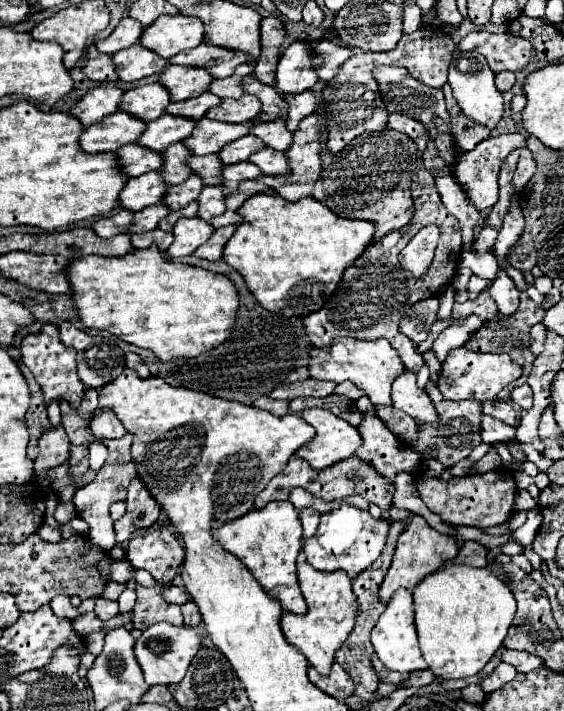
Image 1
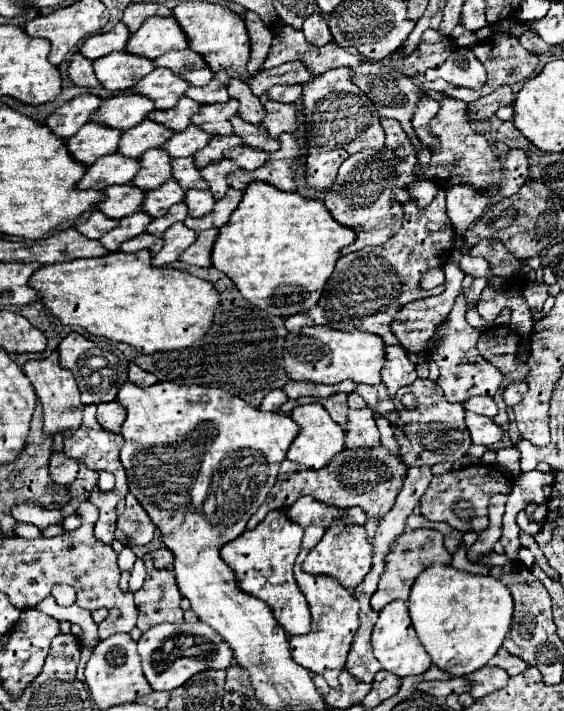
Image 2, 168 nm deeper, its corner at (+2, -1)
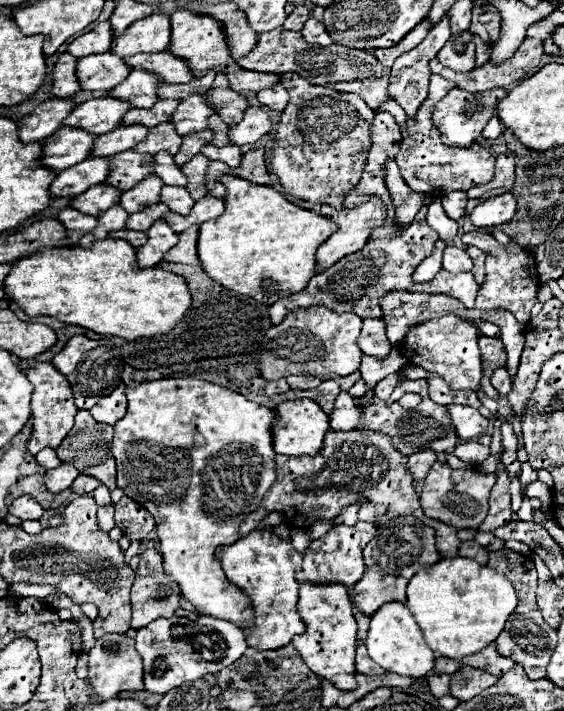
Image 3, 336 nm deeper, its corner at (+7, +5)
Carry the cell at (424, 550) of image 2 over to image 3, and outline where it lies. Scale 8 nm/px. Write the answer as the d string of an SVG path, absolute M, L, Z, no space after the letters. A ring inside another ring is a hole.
M399 516L395 520L389 520L387 524L377 528L377 534L363 548L363 562L365 562L365 574L353 586L351 596L353 596L353 606L359 612L371 616L387 602L405 602L405 588L409 580L421 568L439 562L439 552L435 548L435 530L425 526L415 516Z

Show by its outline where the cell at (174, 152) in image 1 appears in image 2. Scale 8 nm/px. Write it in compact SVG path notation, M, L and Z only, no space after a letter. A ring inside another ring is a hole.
M152 148L144 156L140 156L140 172L132 180L142 190L156 190L166 180L172 178L172 166L170 156L162 148Z

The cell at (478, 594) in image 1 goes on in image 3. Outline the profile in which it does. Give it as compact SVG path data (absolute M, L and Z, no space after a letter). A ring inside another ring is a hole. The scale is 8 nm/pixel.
M453 556L453 558L439 560L431 568L423 568L421 572L417 572L411 578L411 582L407 586L405 606L415 616L419 628L425 634L427 644L431 646L431 650L435 654L447 656L447 658L453 658L453 660L461 660L465 656L471 656L471 654L483 650L487 644L497 640L497 636L501 634L507 618L513 614L513 610L517 606L517 594L515 594L513 584L503 574L499 574L499 572L491 570L489 566L479 564L471 558Z

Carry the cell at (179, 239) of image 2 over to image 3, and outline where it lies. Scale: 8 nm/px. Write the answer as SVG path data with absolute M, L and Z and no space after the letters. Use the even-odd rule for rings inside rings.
M155 220L155 224L147 230L147 242L137 250L139 268L157 266L163 260L163 254L175 246L179 236L163 224L163 220Z

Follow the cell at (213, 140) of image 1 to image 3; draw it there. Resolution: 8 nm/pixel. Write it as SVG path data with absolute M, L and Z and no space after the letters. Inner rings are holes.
M163 122L157 124L155 128L149 128L149 134L143 142L139 142L133 150L141 152L141 154L155 154L155 152L169 152L169 154L177 154L179 146L181 146L181 136L175 132L173 122Z

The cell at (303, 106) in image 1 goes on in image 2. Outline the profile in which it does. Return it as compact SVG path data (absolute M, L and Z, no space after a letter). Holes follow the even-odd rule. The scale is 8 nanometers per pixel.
M266 102L266 118L262 126L268 130L272 138L278 138L282 132L294 132L298 128L298 108L296 104L284 104L284 102Z

